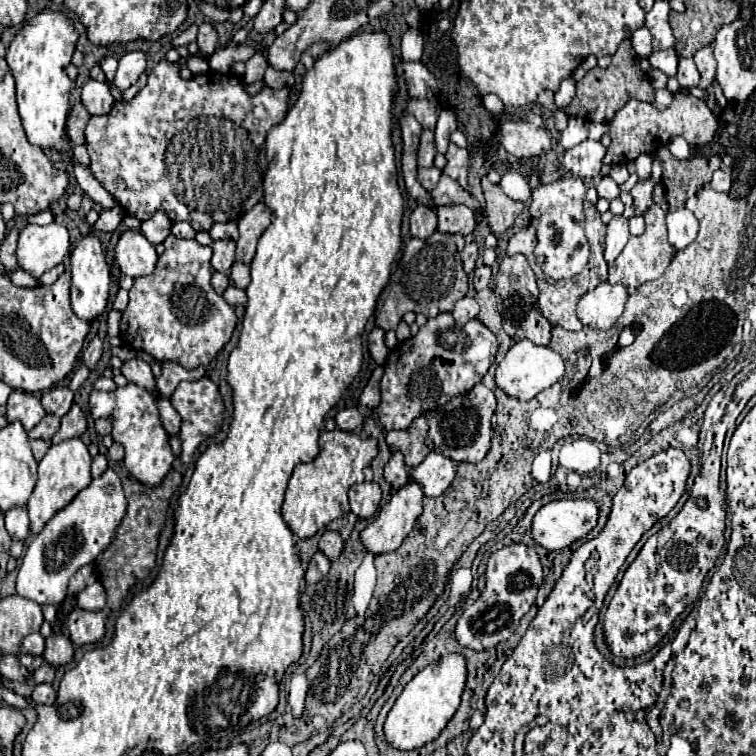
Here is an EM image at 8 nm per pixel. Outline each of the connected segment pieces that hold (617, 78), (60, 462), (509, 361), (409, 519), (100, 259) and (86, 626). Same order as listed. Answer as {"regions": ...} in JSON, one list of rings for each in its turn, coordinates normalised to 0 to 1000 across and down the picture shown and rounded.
{"regions":[[[[824,52],[824,57],[816,62],[816,70],[811,73],[811,81],[803,91],[787,89],[776,94],[776,99],[763,110],[763,123],[758,134],[745,144],[753,155],[771,155],[776,160],[795,160],[806,163],[813,149],[832,134],[832,131],[845,131],[864,136],[866,131],[866,118],[858,110],[858,99],[853,99],[843,83],[843,73],[835,62],[835,52]]],[[[104,578],[67,589],[60,604],[52,610],[52,634],[38,657],[38,668],[36,668],[38,687],[41,687],[41,702],[52,705],[57,694],[118,639],[120,639],[120,602],[115,597],[115,589]]],[[[692,448],[692,451],[681,454],[671,464],[668,475],[657,483],[655,504],[657,504],[657,512],[665,515],[671,522],[689,528],[689,530],[700,530],[718,515],[737,507],[745,499],[745,493],[747,493],[747,483],[745,483],[745,472],[739,467],[734,467],[729,459],[716,459],[716,456],[702,454],[700,448]]],[[[541,636],[536,644],[530,644],[512,668],[507,668],[496,687],[478,702],[478,718],[480,724],[493,731],[517,731],[522,729],[536,708],[546,700],[552,684],[560,673],[560,647]]],[[[110,311],[94,332],[94,409],[110,425],[126,425],[136,417],[144,396],[144,353],[126,311]]],[[[97,806],[89,819],[91,843],[102,856],[115,851],[128,851],[139,840],[139,824],[142,824],[142,813],[136,808]]]]}

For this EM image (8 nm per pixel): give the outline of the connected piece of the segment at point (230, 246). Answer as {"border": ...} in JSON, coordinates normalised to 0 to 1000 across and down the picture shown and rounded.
{"border":[[[306,316],[284,319],[282,321],[282,340],[279,340],[282,356],[300,361],[308,348],[311,348],[311,319],[306,319]]]}

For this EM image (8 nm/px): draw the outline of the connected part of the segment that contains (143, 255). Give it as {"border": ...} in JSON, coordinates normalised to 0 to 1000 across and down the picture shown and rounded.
{"border":[[[168,303],[152,324],[152,345],[157,348],[160,361],[171,366],[187,366],[205,358],[208,335],[187,306]]]}

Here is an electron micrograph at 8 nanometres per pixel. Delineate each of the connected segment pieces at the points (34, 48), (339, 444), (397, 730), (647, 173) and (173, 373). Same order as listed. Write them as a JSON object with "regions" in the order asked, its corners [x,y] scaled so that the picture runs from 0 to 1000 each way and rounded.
{"regions":[[[[57,12],[17,49],[7,73],[22,110],[25,152],[30,157],[36,184],[57,197],[73,194],[81,200],[94,200],[86,179],[94,104],[89,102],[86,89],[94,83],[102,52],[104,46],[89,17]]],[[[451,567],[427,570],[422,578],[422,602],[411,612],[396,612],[382,636],[377,663],[372,671],[372,681],[380,697],[396,713],[409,713],[440,687],[448,687],[456,679],[462,679],[459,649],[464,642],[480,639],[480,620],[491,612],[496,602],[496,581],[480,581],[470,573],[459,573]]],[[[607,864],[586,866],[581,874],[565,880],[560,888],[554,888],[536,906],[533,917],[525,922],[522,933],[517,935],[517,940],[509,951],[507,967],[509,967],[512,983],[517,983],[517,988],[522,988],[522,991],[544,993],[544,991],[554,991],[562,983],[578,978],[607,935],[610,917],[615,911],[615,901],[618,901],[615,869]]],[[[851,202],[851,205],[845,205],[843,210],[840,210],[840,218],[843,218],[843,234],[845,234],[845,239],[856,239],[858,234],[861,234],[861,208],[856,205],[856,202]]],[[[218,478],[213,499],[208,499],[208,512],[210,512],[213,522],[226,525],[226,520],[231,517],[231,512],[234,512],[239,504],[258,504],[258,501],[266,501],[269,496],[271,496],[271,488],[269,488],[269,485],[261,485],[261,488],[255,488],[255,491],[247,491],[247,488],[242,488],[242,485],[239,485],[237,480],[231,480],[231,478]]]]}

